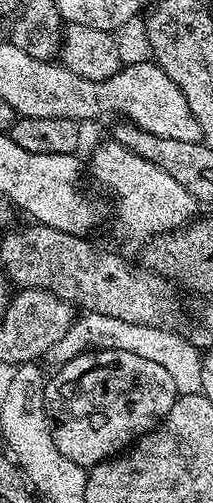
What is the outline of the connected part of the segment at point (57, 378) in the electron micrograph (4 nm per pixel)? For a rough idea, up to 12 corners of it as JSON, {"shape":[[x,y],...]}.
{"shape":[[128,351],[81,354],[45,386],[53,442],[98,465],[179,396]]}

